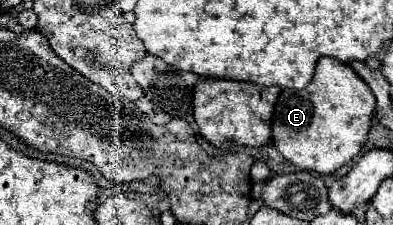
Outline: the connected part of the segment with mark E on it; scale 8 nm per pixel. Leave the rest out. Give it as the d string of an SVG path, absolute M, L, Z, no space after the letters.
M321 57L305 89L283 89L273 111L271 139L277 151L301 169L333 173L349 163L365 145L375 111L375 95L367 83L333 57Z

